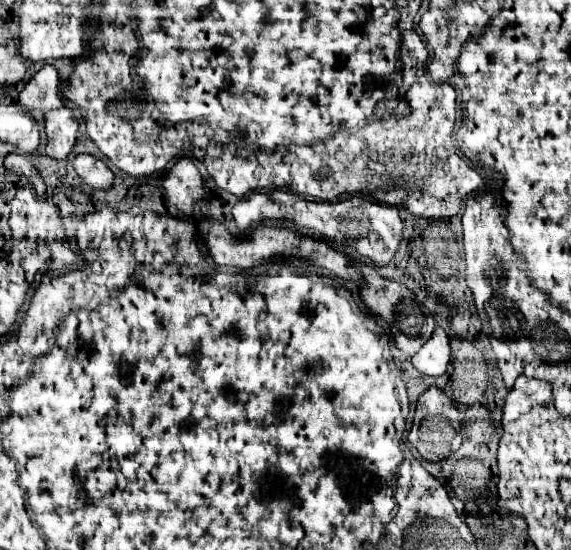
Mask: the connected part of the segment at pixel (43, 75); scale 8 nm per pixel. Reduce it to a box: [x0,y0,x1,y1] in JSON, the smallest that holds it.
[19,65,63,109]

